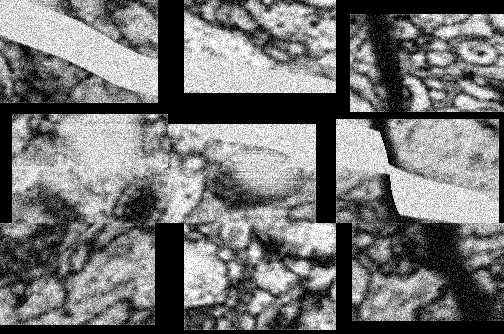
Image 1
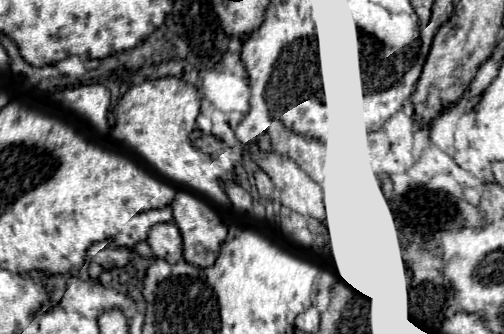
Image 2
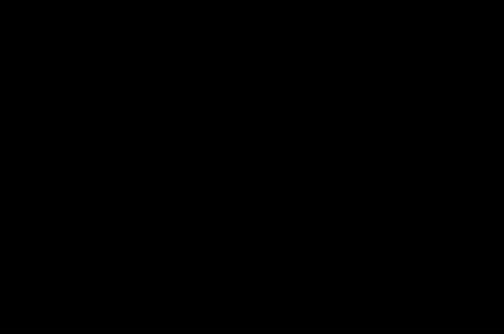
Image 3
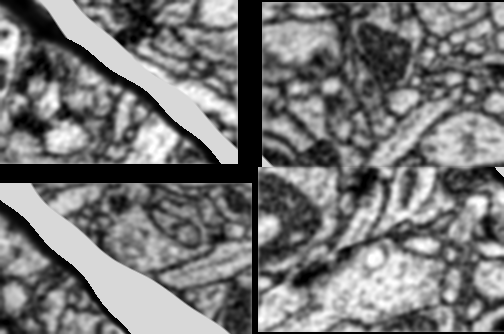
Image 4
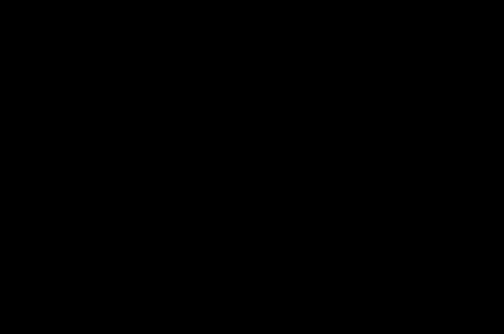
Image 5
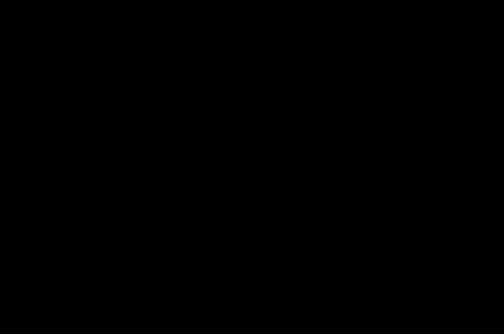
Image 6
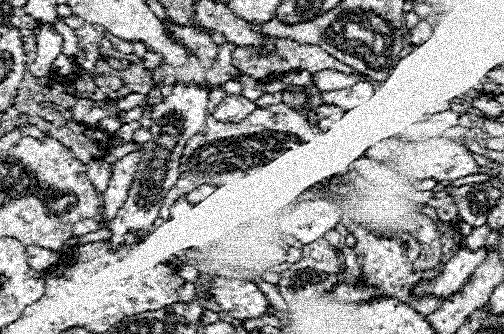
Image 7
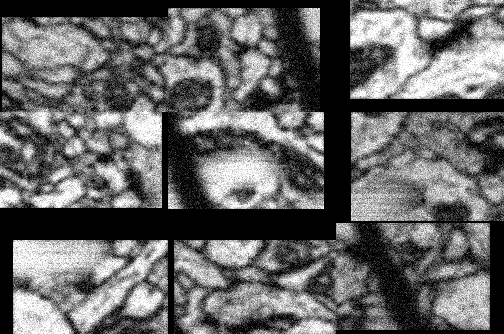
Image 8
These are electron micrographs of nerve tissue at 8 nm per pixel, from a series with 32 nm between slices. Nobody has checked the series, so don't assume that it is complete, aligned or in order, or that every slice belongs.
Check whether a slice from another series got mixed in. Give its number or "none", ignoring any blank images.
2

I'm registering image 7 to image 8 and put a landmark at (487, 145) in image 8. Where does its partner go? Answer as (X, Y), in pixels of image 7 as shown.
(93, 127)

